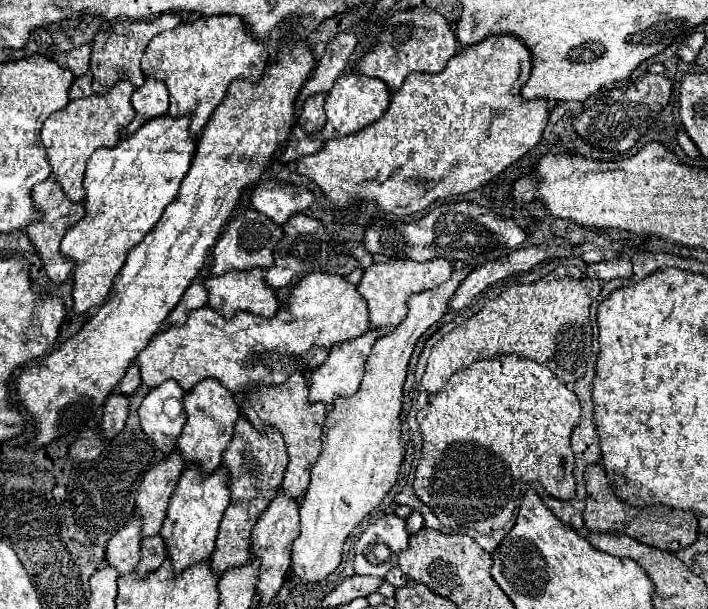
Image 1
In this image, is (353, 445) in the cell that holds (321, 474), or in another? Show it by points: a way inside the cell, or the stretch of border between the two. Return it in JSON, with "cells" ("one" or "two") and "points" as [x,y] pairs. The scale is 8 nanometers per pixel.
{"cells":"one","points":[[341,464]]}

